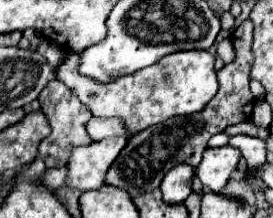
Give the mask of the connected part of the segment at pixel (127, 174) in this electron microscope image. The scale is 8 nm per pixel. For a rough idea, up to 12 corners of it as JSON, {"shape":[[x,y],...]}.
{"shape":[[252,21],[234,29],[236,61],[192,117],[134,135],[108,169],[130,197],[180,163],[196,167],[212,135],[250,119]]}

